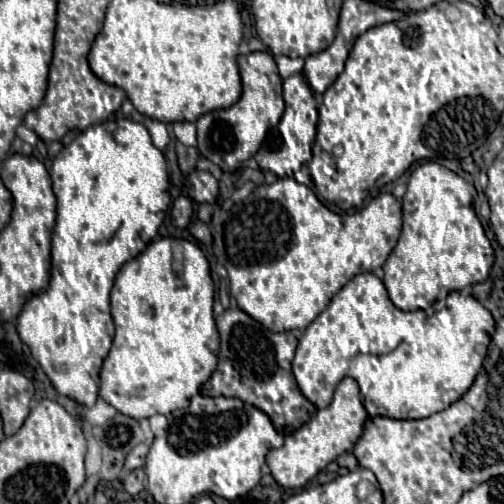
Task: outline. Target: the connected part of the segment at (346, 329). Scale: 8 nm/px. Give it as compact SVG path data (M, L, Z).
M360 273L346 283L330 301L330 305L306 327L292 371L300 391L318 409L328 407L334 395L334 383L342 375L358 381L364 395L364 405L370 417L382 415L392 419L422 419L442 411L446 405L440 401L444 391L458 391L464 395L482 369L488 343L494 333L494 319L472 295L452 291L444 301L438 301L430 311L400 311L390 301L384 283L374 273Z

